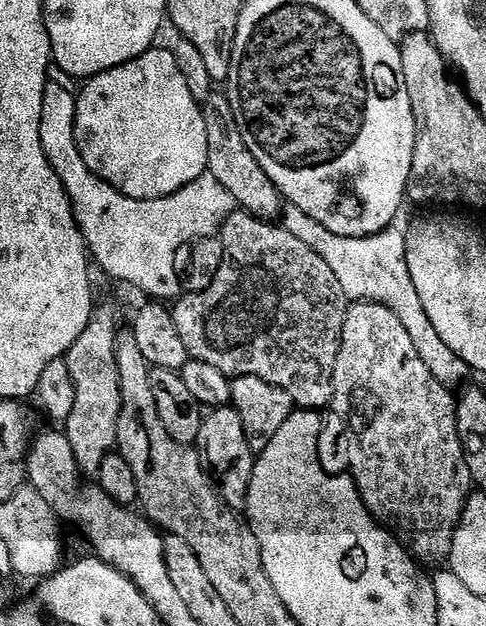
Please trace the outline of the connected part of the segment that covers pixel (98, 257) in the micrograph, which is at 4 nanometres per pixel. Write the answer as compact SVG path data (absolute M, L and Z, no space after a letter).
M47 80L44 87L44 103L40 111L40 143L44 143L44 155L48 163L52 163L52 171L64 183L64 191L74 208L74 218L78 221L78 229L86 240L86 247L93 264L98 265L114 281L123 281L142 293L147 293L147 298L158 303L170 303L183 296L184 281L178 278L178 252L185 250L194 242L205 237L217 237L221 234L222 224L236 211L236 204L227 188L223 186L209 172L200 175L200 179L192 179L188 187L176 191L160 199L132 199L116 187L112 187L104 179L90 170L88 163L78 150L76 143L76 107L78 98L74 93L69 93L59 84Z

